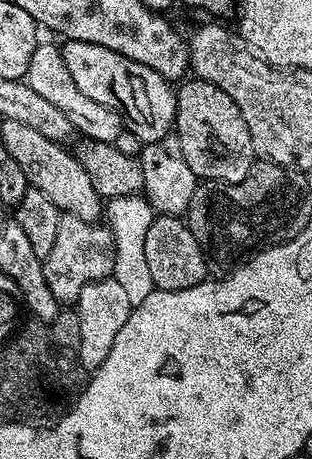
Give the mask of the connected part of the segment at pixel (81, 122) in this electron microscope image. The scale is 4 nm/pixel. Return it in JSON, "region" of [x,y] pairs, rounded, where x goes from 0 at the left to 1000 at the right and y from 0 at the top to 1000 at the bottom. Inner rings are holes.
{"region":[[[119,98],[77,176],[90,179],[99,192],[112,192],[125,209],[138,209],[160,227],[176,227],[189,244],[221,255],[256,290],[263,283],[272,301],[301,301],[308,309],[372,312],[381,288],[394,281],[391,251],[375,240],[330,235],[330,227],[308,224],[304,218],[292,218],[292,209],[253,200],[253,183],[228,174],[228,157],[215,157],[215,139],[202,139],[202,122],[179,98],[173,102]]]}

